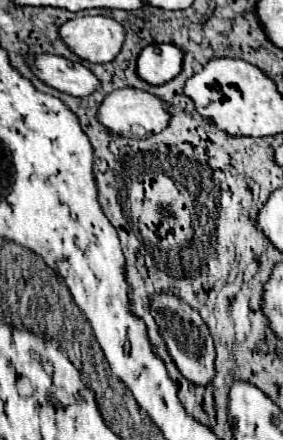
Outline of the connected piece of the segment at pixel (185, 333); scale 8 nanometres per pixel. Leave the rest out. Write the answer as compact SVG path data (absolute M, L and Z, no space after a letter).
M156 293L152 295L152 313L156 315L156 323L160 327L160 333L168 345L168 351L174 359L174 363L178 365L180 373L192 381L194 385L208 385L214 375L214 361L216 361L216 349L214 349L214 341L210 339L208 343L208 327L202 321L200 313L194 311L188 303L184 303L182 299L178 299L176 295L170 293Z

